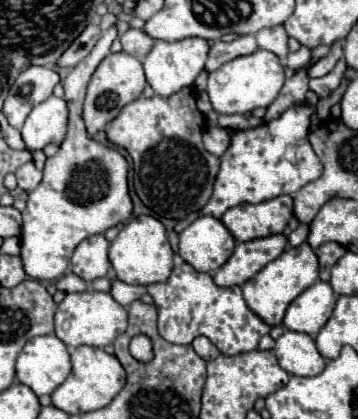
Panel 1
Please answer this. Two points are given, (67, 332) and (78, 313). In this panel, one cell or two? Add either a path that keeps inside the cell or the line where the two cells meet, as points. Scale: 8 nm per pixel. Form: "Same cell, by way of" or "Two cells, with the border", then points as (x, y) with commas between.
Same cell, by way of (75, 329)

